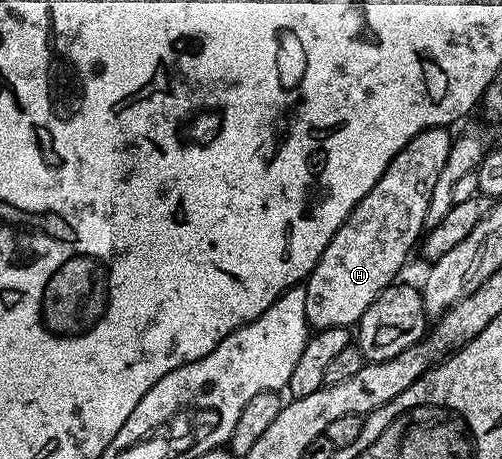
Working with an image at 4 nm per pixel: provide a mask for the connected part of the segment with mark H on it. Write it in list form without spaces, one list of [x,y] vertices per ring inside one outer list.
[[[446,127],[426,128],[421,130],[406,144],[389,162],[385,174],[381,174],[379,181],[357,202],[357,206],[345,218],[345,222],[333,234],[329,246],[321,254],[317,266],[305,281],[305,314],[308,325],[312,329],[321,328],[351,328],[358,325],[359,320],[373,306],[373,302],[391,284],[396,283],[399,271],[411,252],[411,247],[420,243],[424,235],[425,214],[429,210],[429,198],[433,194],[433,186],[437,186],[437,178],[445,161],[449,158],[449,150],[453,143],[453,136]]]

